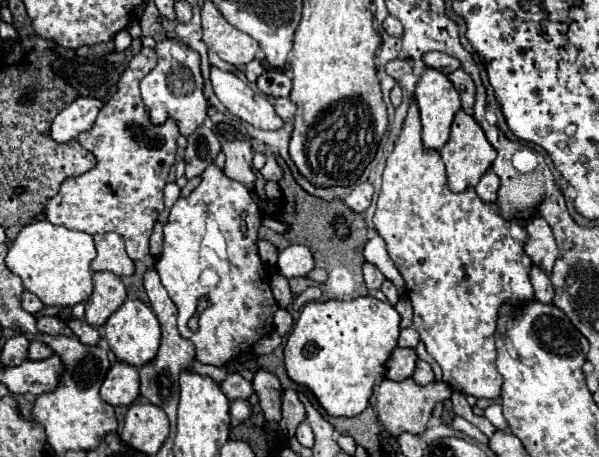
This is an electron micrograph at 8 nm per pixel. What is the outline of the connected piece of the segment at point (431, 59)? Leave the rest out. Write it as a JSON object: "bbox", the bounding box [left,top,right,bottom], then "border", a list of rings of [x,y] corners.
{"bbox":[423,52,461,74],"border":[[[427,52],[427,54],[423,54],[423,62],[425,62],[425,66],[435,68],[443,74],[449,74],[461,66],[459,60],[453,60],[453,56],[443,54],[443,52]]]}

